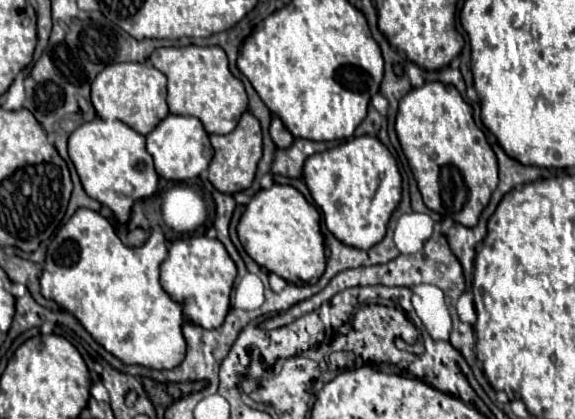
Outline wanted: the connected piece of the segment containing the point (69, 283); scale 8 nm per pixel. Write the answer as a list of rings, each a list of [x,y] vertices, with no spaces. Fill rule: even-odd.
[[[79,208],[47,248],[45,270],[41,274],[41,294],[55,300],[63,310],[71,312],[107,352],[125,364],[139,364],[153,370],[171,370],[185,358],[185,338],[181,332],[183,304],[173,300],[159,284],[159,266],[165,258],[167,242],[159,226],[151,230],[151,236],[143,246],[131,248],[119,240],[113,226],[99,212]]]

